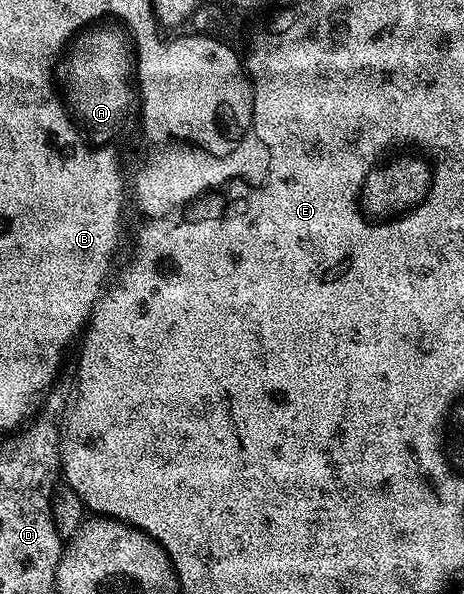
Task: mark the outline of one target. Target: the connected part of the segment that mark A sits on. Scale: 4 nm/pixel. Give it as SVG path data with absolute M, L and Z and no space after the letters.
M121 18L87 20L81 28L64 44L56 64L52 64L52 86L56 88L60 104L69 111L76 132L80 132L88 148L108 148L116 152L119 161L130 164L130 150L143 150L148 139L144 133L144 118L147 105L143 87L143 54L136 28Z

